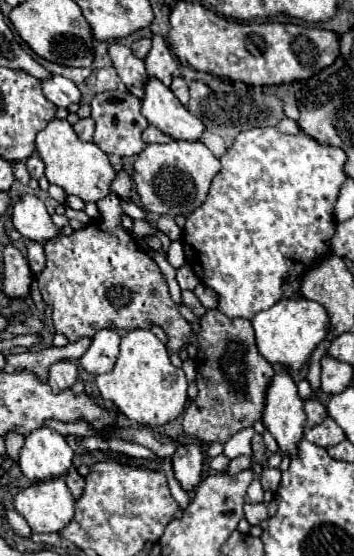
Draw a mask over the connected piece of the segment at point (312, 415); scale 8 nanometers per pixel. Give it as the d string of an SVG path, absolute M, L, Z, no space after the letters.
M305 400L303 410L305 410L305 416L307 416L305 428L313 428L315 424L319 424L327 418L327 410L319 400Z

